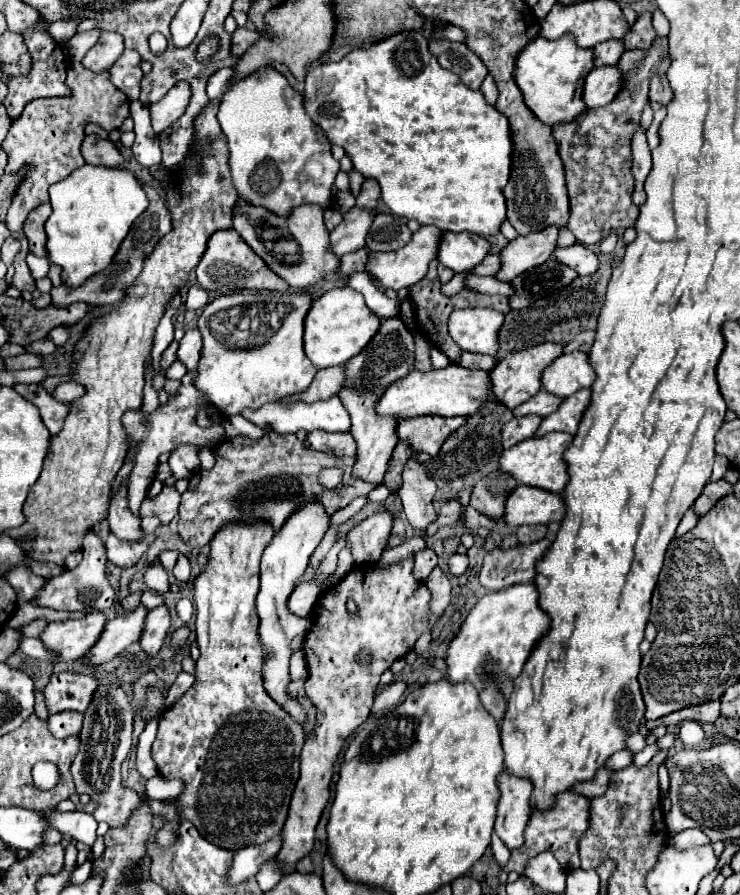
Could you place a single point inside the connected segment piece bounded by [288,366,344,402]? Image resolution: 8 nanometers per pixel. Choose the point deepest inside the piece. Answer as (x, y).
(328, 381)

